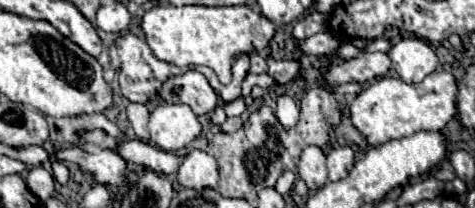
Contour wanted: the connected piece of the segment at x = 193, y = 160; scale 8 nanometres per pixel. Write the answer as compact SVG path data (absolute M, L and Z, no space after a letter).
M191 149L185 155L183 165L179 167L177 181L185 189L217 189L219 181L219 171L217 171L217 161L213 155L201 149Z

